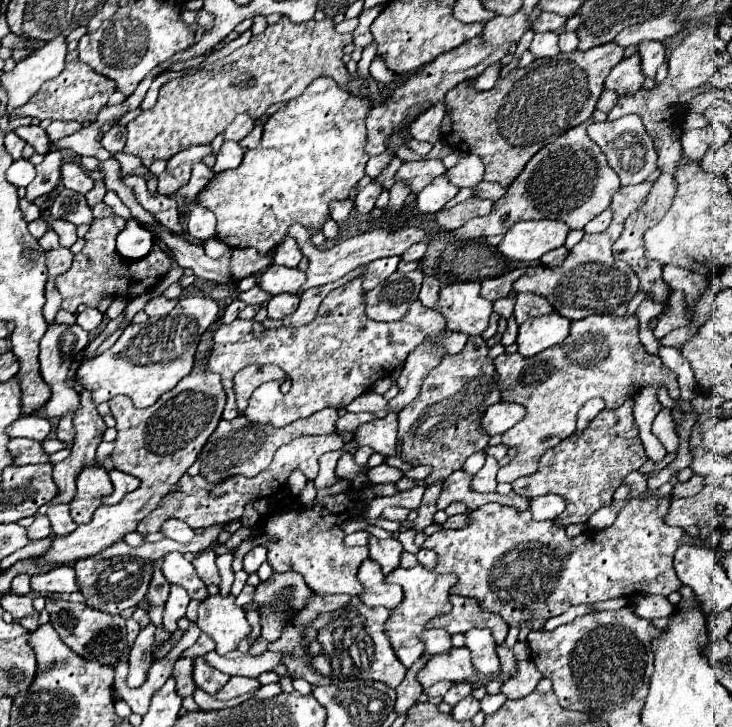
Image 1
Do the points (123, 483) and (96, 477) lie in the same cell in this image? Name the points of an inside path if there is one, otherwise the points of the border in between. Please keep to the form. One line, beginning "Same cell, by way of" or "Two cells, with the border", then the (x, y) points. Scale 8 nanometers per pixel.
Two cells, with the border (101, 506), (101, 498), (103, 496), (111, 495), (113, 493), (113, 483), (110, 479), (109, 472)

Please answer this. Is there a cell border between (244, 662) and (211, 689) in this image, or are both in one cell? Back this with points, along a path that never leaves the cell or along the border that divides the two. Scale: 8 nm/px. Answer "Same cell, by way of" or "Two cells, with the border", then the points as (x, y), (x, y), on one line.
Two cells, with the border (205, 655), (208, 665), (211, 665), (214, 669), (219, 669), (222, 673), (227, 673), (228, 675), (231, 675), (231, 677)

